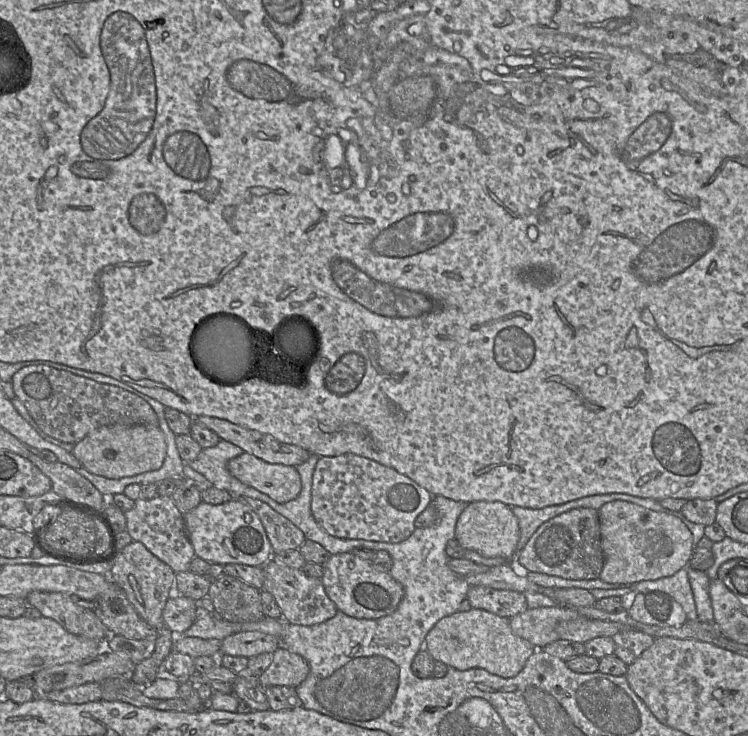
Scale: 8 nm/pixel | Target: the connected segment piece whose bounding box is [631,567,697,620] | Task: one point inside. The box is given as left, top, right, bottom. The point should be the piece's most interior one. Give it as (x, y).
(678, 586)

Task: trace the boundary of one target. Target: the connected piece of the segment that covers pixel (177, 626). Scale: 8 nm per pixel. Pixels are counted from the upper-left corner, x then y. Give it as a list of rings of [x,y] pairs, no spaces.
[[[173,593],[164,607],[163,621],[173,634],[182,634],[196,619],[197,602]]]

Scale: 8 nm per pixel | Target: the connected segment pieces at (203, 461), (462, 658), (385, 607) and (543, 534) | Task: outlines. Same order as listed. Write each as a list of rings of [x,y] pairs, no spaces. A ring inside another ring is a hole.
[[[220,439],[217,445],[202,448],[195,460],[185,464],[202,474],[214,487],[230,492],[235,498],[252,498],[269,503],[270,497],[245,485],[228,471],[228,461],[242,453],[244,451],[240,447]]]
[[[472,607],[469,611],[457,611],[440,619],[427,633],[424,649],[435,661],[447,667],[460,671],[482,668],[491,674],[512,678],[520,673],[528,658],[538,648],[513,633],[509,618]]]
[[[351,552],[331,555],[321,578],[327,596],[337,609],[359,619],[375,619],[392,613],[403,598],[403,587],[389,572],[379,570]]]
[[[575,508],[544,522],[518,552],[514,565],[522,572],[539,572],[565,579],[597,579],[604,565],[599,513],[593,508]]]

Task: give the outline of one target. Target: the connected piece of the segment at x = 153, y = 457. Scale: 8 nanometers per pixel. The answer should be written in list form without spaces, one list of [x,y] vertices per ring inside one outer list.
[[[112,425],[90,432],[75,444],[72,454],[90,473],[118,479],[160,469],[166,452],[165,435],[158,426]]]

